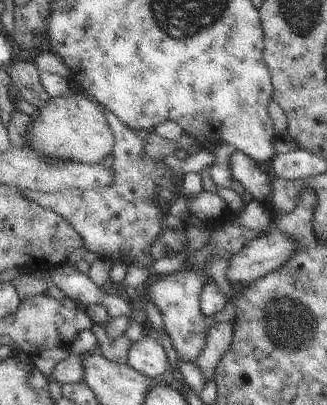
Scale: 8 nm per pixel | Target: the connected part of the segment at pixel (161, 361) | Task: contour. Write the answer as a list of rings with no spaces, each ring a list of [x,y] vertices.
[[[146,335],[130,347],[126,363],[140,374],[158,380],[170,369],[168,354],[164,347]]]

